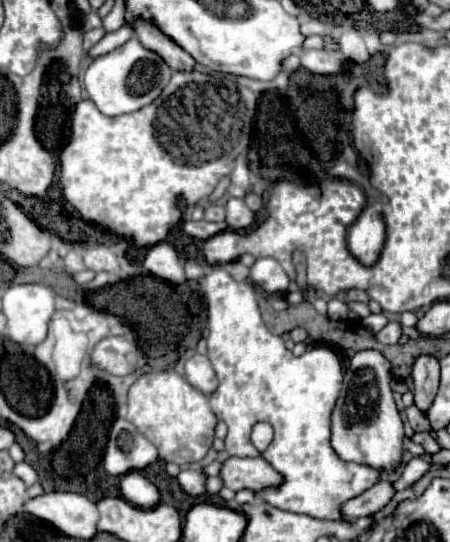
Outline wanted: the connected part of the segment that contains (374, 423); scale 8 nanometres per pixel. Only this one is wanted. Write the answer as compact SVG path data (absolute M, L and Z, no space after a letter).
M357 351L345 371L343 391L333 411L331 445L345 461L391 471L403 455L403 421L391 391L391 365L379 351Z

